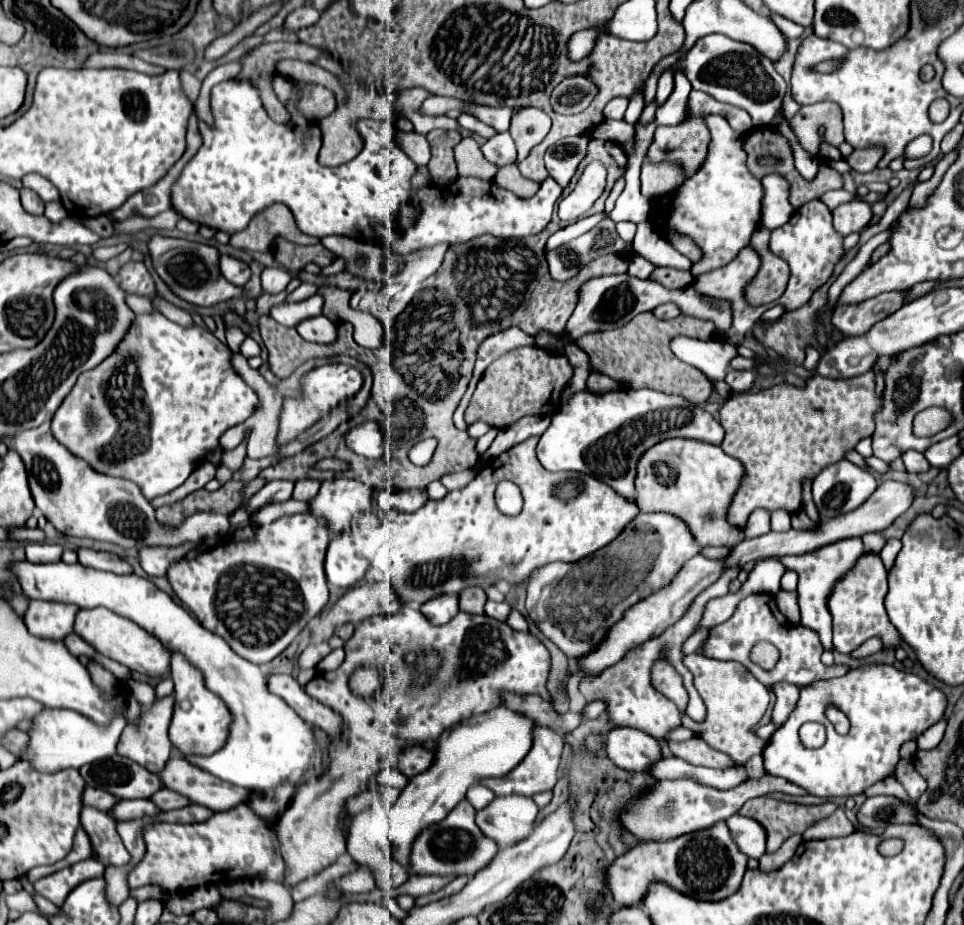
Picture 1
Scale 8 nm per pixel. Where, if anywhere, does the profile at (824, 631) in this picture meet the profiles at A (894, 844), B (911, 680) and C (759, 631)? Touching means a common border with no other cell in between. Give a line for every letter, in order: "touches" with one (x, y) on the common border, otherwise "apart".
A: apart
B: apart
C: touches (814, 632)

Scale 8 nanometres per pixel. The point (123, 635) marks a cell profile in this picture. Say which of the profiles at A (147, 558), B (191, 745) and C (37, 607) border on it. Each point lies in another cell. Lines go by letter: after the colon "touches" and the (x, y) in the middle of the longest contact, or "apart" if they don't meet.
A: apart
B: touches (169, 663)
C: touches (73, 620)

